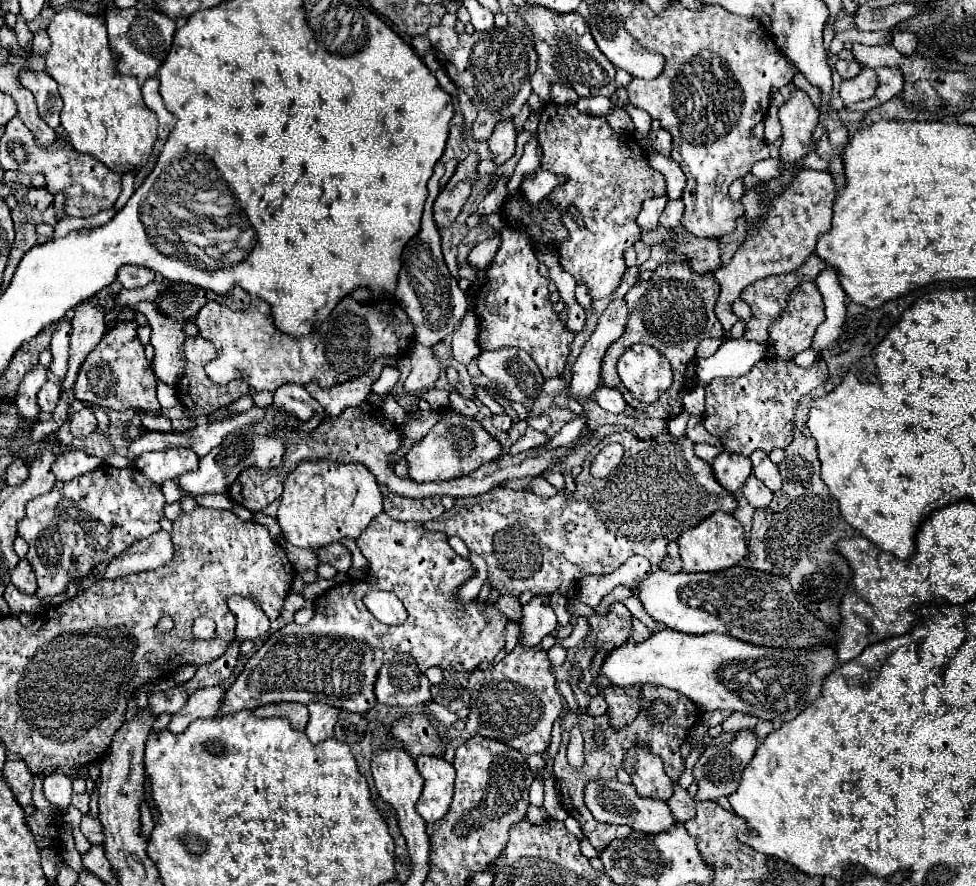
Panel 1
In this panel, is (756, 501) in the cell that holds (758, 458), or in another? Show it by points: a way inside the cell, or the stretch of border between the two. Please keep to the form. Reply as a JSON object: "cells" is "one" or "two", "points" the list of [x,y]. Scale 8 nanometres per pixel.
{"cells":"two","points":[[752,474],[755,477],[758,477],[761,481],[763,481],[763,483],[773,492]]}

